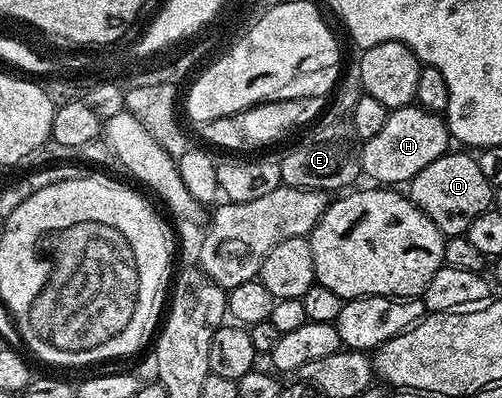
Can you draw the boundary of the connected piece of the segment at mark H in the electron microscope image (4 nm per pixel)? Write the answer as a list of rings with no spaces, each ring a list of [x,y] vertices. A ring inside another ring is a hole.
[[[416,105],[399,107],[390,110],[383,129],[379,129],[375,137],[360,144],[361,175],[373,179],[369,181],[377,185],[405,185],[419,173],[419,169],[431,165],[431,161],[446,154],[450,147],[449,124],[441,115]]]

